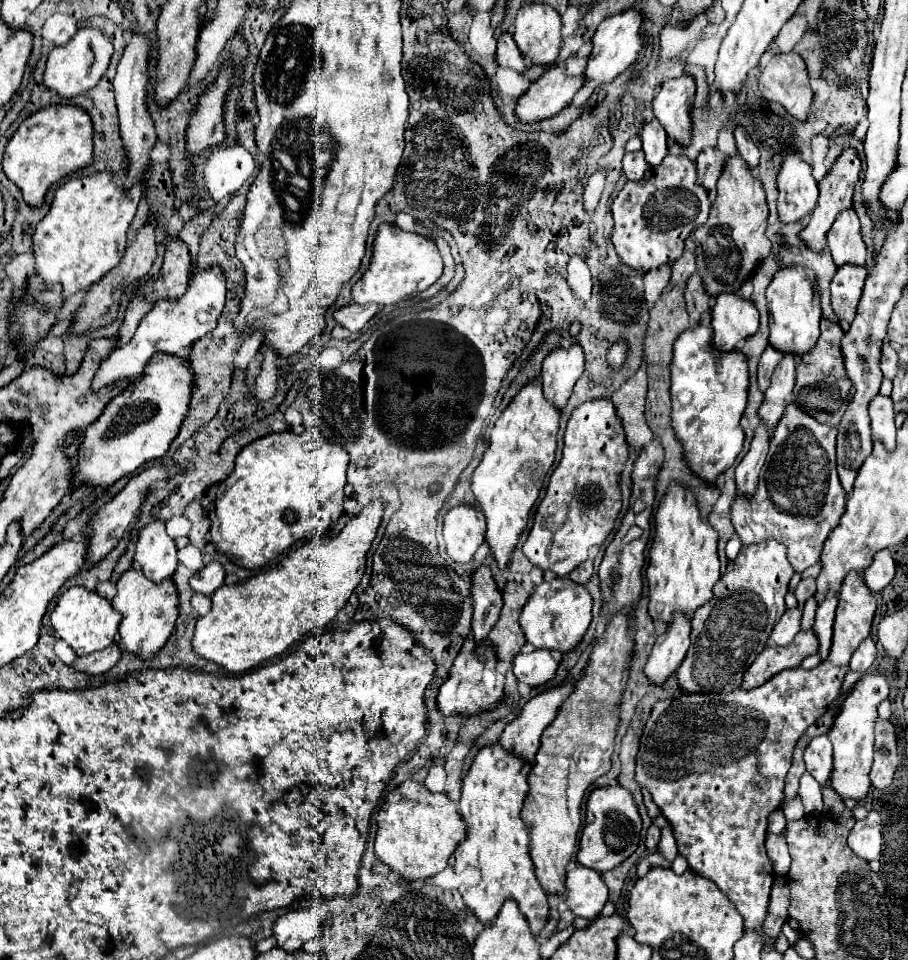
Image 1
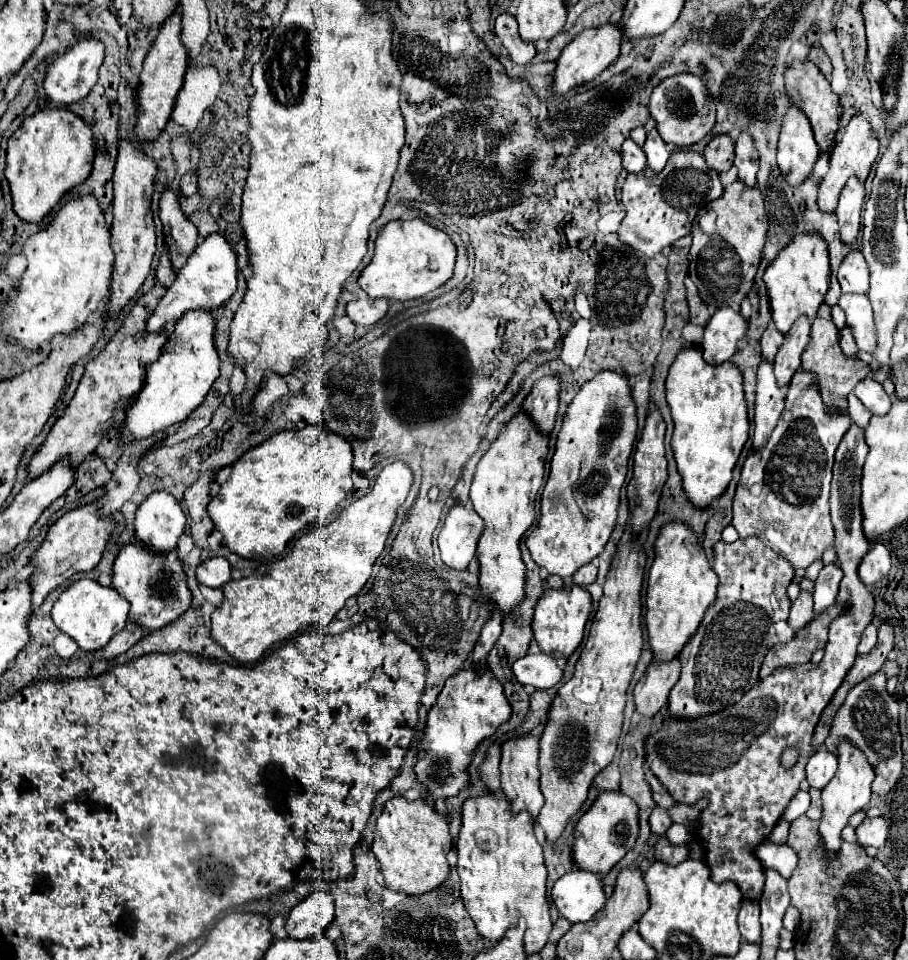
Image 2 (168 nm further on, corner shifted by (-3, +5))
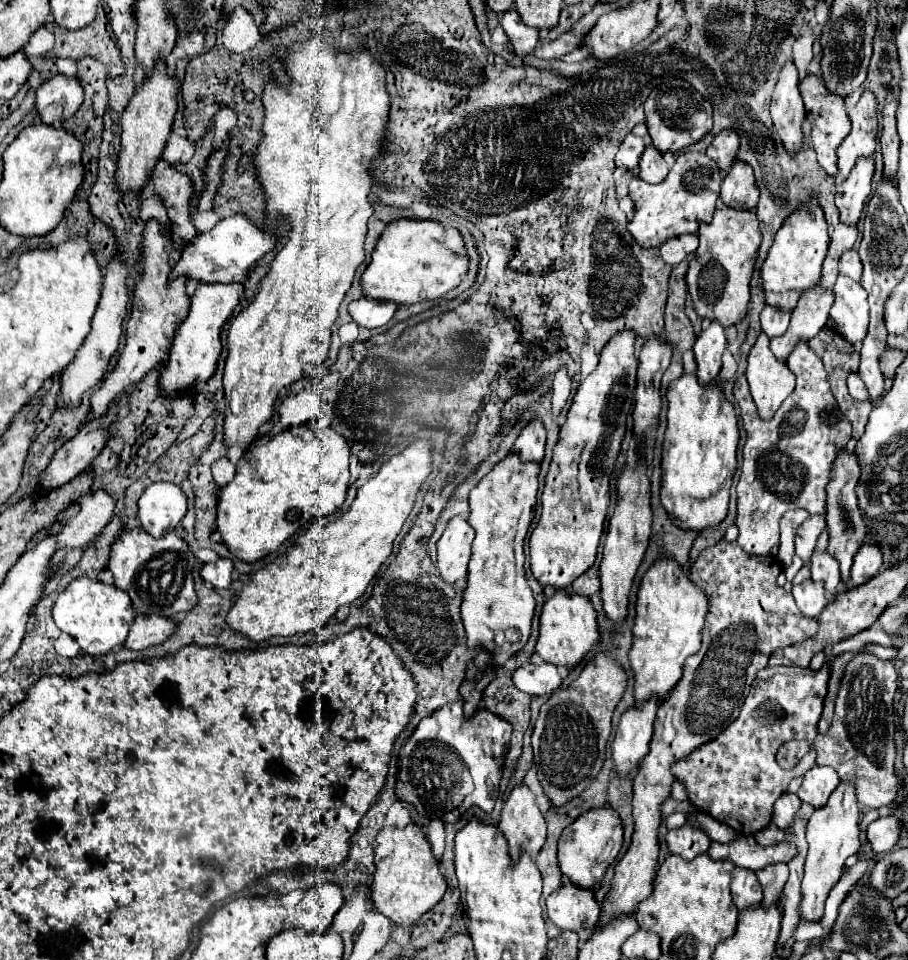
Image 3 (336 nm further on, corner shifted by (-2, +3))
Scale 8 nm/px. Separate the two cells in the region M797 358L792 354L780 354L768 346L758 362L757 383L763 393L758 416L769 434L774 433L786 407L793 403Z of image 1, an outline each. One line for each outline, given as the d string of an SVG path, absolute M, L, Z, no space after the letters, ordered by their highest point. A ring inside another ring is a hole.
M768 346L768 348L764 351L763 356L760 357L757 369L757 383L761 393L765 393L768 390L774 370L776 367L779 367L779 363L783 359L784 354L780 354L780 351L776 351L776 349L773 349L772 346Z
M784 354L784 359L776 367L768 390L758 408L761 426L773 434L785 413L786 407L793 403L793 390L796 382L797 356Z

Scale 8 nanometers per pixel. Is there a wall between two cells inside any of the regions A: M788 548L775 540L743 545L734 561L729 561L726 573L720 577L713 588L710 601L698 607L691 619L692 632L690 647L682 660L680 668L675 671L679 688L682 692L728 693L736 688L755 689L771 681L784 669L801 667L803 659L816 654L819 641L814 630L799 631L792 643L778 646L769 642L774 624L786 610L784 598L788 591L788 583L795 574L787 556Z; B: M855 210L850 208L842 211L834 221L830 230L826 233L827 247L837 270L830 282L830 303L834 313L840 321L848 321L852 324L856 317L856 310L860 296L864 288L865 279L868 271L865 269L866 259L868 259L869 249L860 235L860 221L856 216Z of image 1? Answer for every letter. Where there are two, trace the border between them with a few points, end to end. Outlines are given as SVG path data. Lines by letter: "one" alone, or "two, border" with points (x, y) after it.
A: two, border (770, 643), (747, 667), (740, 680), (740, 687)
B: two, border (864, 267), (844, 263), (837, 268)

